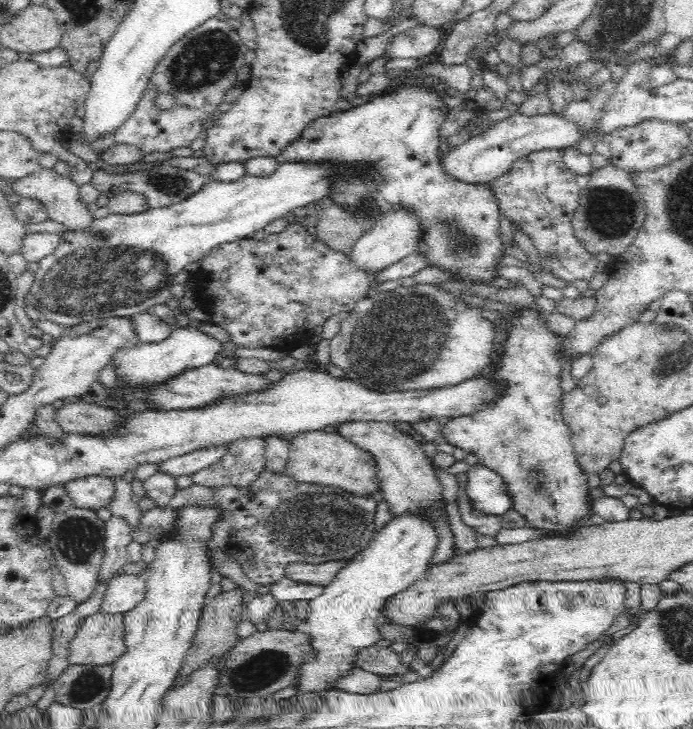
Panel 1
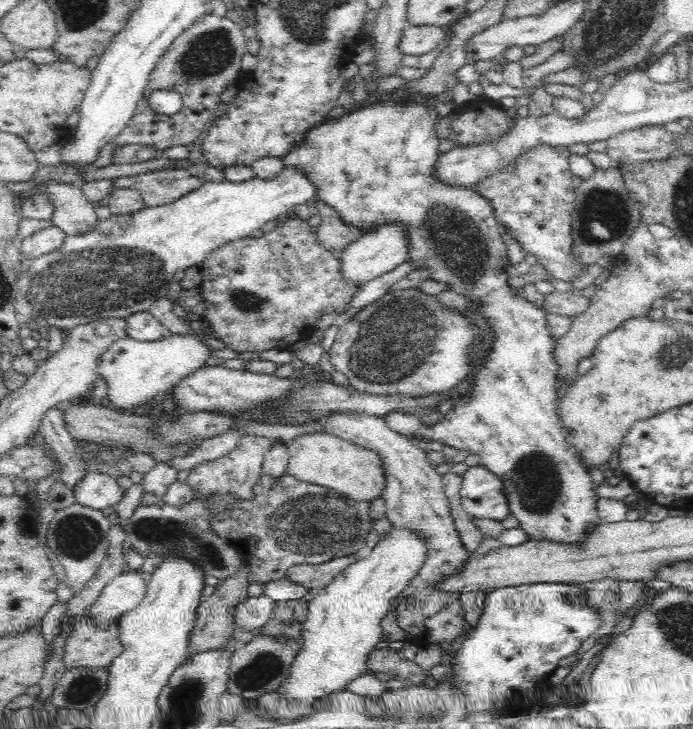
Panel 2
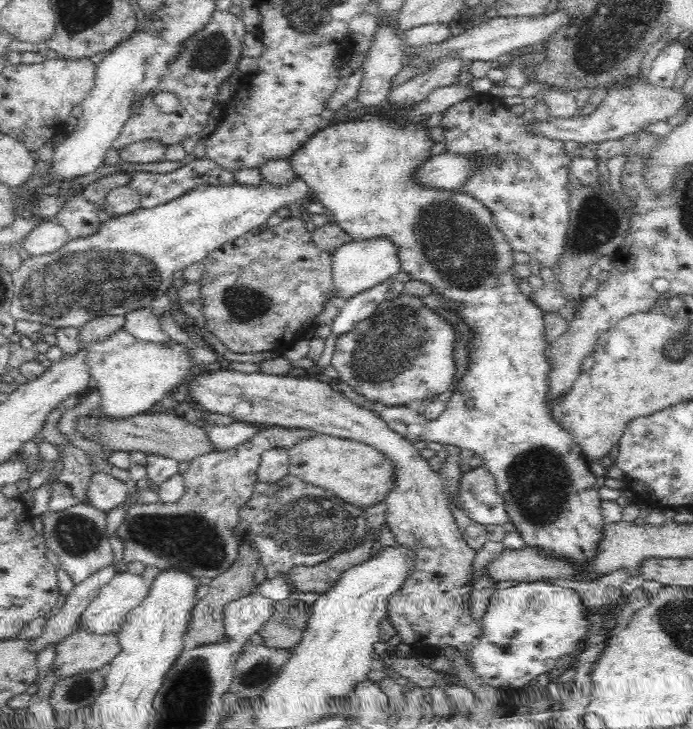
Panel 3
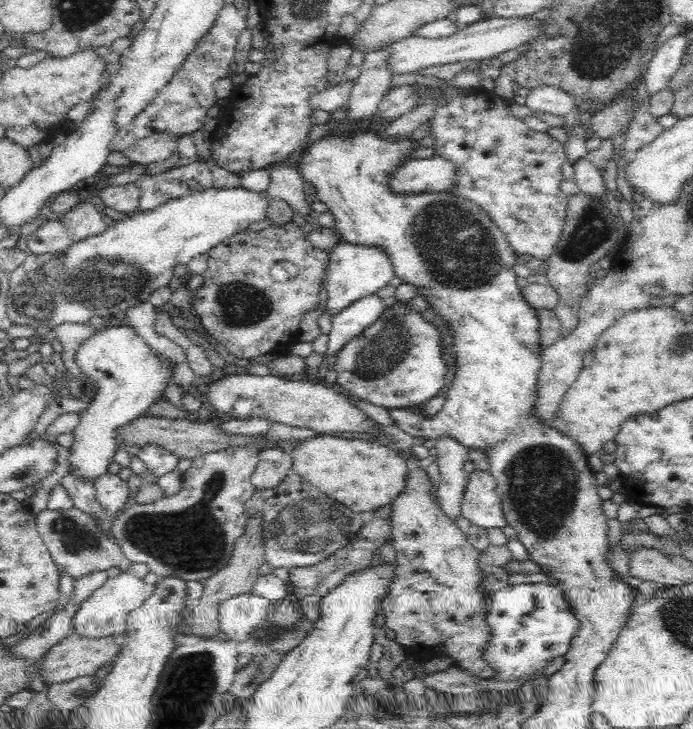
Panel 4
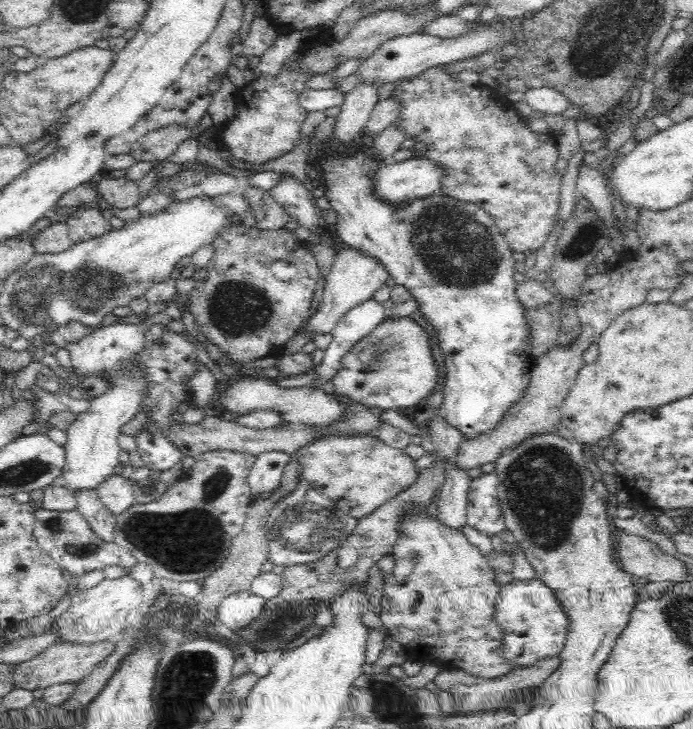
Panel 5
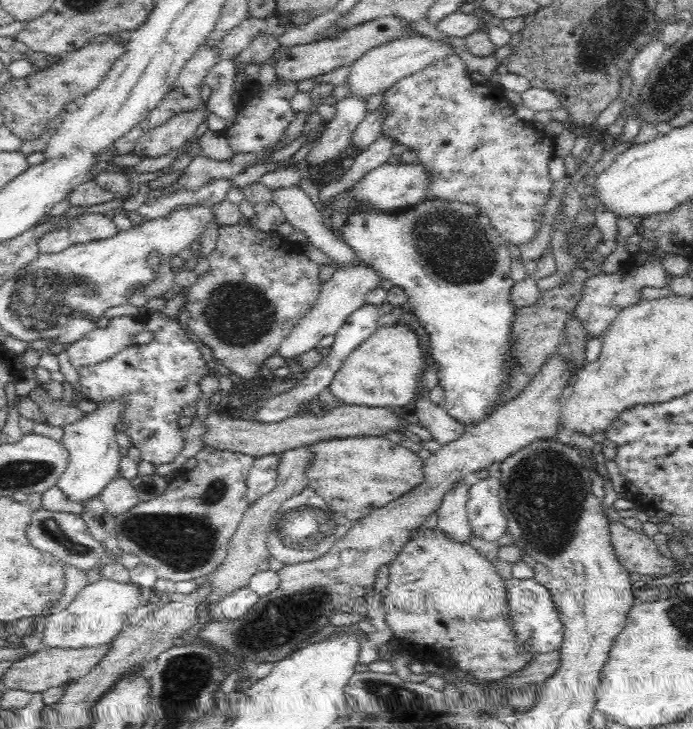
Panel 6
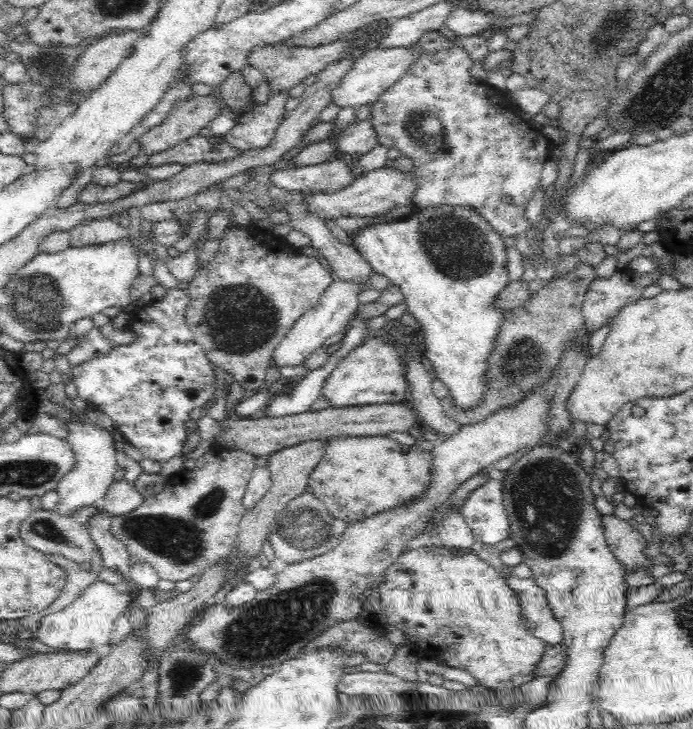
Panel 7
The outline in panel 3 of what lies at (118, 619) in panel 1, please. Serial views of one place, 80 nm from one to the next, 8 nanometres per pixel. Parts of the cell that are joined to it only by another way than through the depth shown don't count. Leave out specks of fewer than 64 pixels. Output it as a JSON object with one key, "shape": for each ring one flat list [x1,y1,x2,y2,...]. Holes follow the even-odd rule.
{"shape":[[81,624,55,647,53,666,60,679,82,672,104,671,121,652,117,633,94,634]]}

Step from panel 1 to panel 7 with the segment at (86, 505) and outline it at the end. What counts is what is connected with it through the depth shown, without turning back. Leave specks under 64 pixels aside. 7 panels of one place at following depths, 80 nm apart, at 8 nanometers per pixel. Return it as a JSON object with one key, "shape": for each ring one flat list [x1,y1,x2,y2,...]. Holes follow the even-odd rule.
{"shape":[[125,479,113,481,104,494,101,506,110,516,122,516,142,504,142,495]]}

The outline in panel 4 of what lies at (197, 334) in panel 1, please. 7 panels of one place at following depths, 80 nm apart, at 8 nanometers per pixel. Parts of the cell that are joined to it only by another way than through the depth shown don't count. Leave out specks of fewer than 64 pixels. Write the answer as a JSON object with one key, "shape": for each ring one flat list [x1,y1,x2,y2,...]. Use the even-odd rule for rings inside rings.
{"shape":[[130,326,94,333,78,350,75,363,86,377,96,382,98,390,73,431,75,442,70,448,69,468,73,474,94,481,113,468,113,457,118,447,114,439,116,428,145,414,152,404,164,398,163,391,177,364,154,354]]}

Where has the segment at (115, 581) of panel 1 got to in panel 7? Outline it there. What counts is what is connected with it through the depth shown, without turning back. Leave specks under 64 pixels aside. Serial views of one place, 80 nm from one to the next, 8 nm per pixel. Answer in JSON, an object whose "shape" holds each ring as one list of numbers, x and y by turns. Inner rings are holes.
{"shape":[[98,579,84,588,78,598,66,608,44,616,36,635,42,644,59,651,90,651,108,644,112,630,121,614,128,612,134,604,130,591,118,590,115,584]]}

